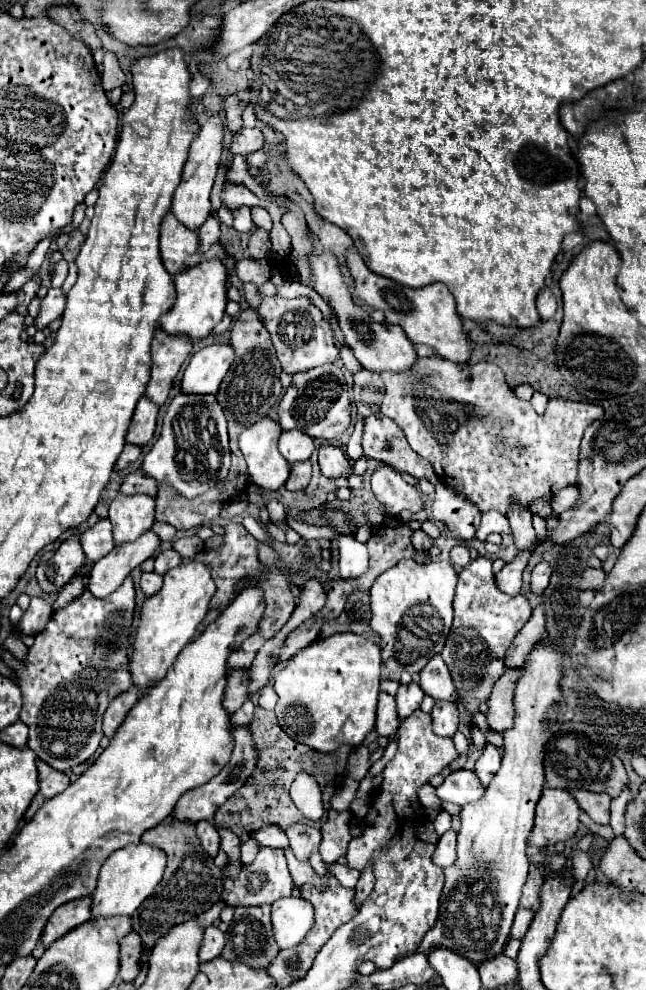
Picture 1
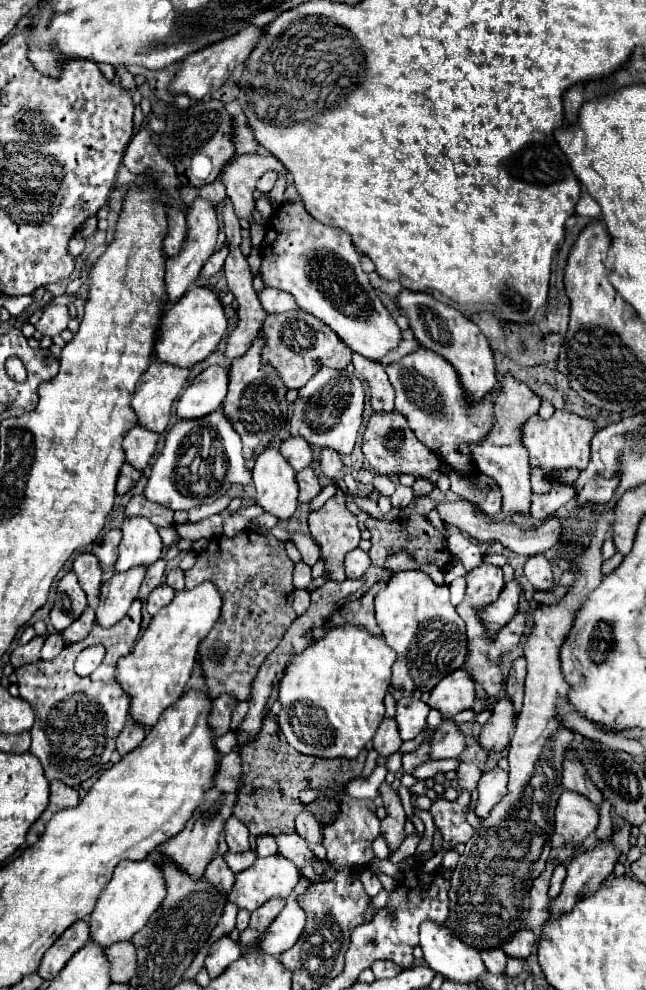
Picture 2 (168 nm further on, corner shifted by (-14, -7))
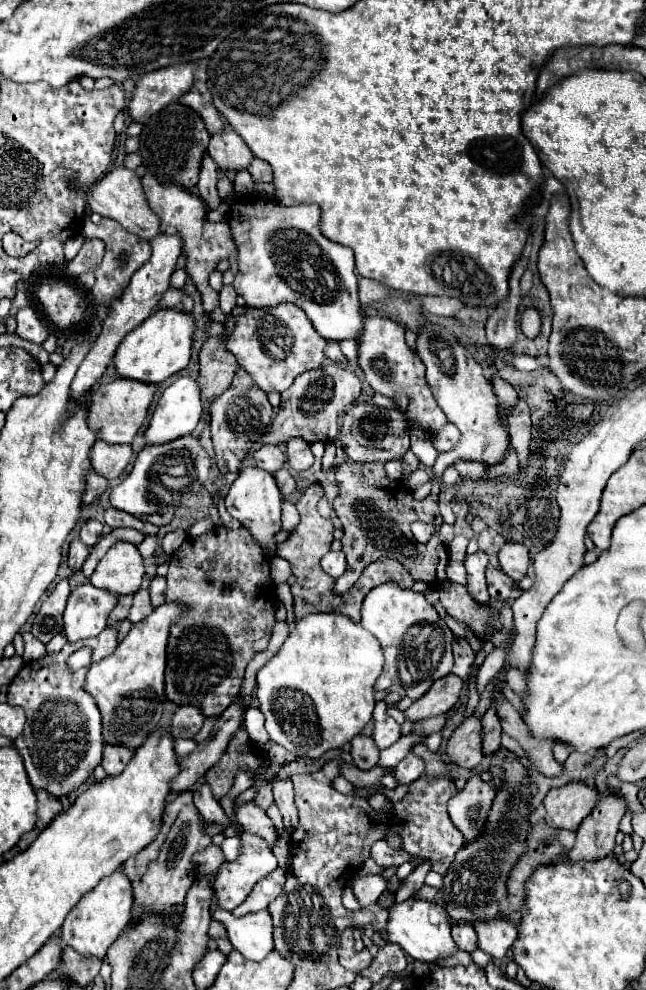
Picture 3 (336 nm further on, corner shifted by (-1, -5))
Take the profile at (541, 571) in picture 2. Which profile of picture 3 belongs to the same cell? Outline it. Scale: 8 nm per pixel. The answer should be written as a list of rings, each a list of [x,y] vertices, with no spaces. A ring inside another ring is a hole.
[[[506,542],[500,550],[498,550],[498,560],[500,560],[500,568],[512,578],[512,580],[520,580],[526,576],[528,564],[530,564],[530,552],[526,548],[526,544],[518,544],[518,542]]]

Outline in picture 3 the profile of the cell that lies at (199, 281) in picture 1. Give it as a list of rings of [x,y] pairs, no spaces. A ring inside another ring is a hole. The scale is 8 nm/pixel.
[[[156,310],[148,320],[144,320],[138,328],[134,328],[134,332],[130,332],[122,340],[114,354],[112,368],[120,378],[130,378],[146,384],[160,384],[188,366],[192,334],[194,334],[192,314],[178,310]]]

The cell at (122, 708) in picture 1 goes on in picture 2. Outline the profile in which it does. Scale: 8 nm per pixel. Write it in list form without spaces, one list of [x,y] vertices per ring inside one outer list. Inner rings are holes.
[[[127,720],[125,728],[119,732],[119,738],[117,738],[117,752],[125,756],[133,748],[137,748],[143,738],[145,738],[145,726],[135,720]]]

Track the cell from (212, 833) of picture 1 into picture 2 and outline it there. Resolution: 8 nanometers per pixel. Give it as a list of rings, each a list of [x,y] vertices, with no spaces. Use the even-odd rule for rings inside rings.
[[[223,854],[221,858],[213,858],[209,864],[207,864],[207,870],[203,874],[211,884],[215,884],[217,888],[221,888],[223,892],[229,892],[231,886],[233,886],[233,872],[229,870]]]

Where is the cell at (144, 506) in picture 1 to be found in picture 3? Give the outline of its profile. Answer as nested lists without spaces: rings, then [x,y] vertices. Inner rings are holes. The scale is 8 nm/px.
[[[116,542],[98,562],[90,582],[110,594],[128,596],[140,590],[144,578],[144,562],[138,548],[128,542]]]

